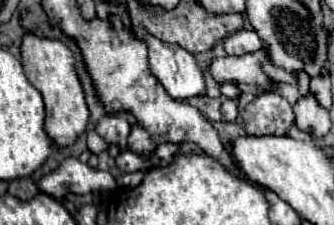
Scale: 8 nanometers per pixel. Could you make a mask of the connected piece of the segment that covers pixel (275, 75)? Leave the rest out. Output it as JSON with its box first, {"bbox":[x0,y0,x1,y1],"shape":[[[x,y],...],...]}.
{"bbox":[262,62,298,85],"shape":[[[270,62],[263,63],[262,68],[266,71],[270,79],[277,82],[285,82],[294,85],[298,85],[298,76],[292,74],[282,68],[275,67]]]}

